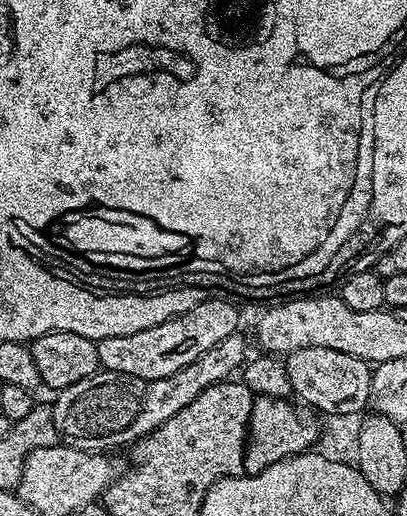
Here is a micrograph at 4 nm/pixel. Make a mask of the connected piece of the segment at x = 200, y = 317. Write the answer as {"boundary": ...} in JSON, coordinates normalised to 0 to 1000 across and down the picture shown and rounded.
{"boundary":[[[531,578],[484,591],[457,610],[430,610],[376,638],[317,645],[307,653],[258,653],[238,663],[238,692],[251,717],[297,723],[317,731],[383,734],[415,731],[435,715],[455,715],[494,684],[514,684],[523,669],[543,669],[553,653],[580,647],[587,636],[587,603],[565,578]]]}

